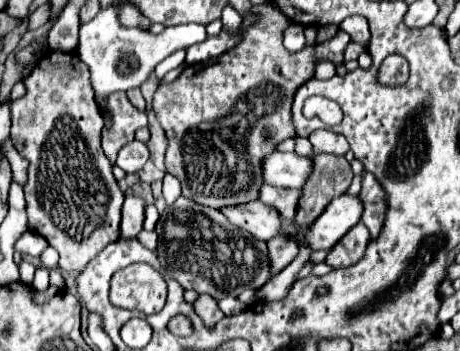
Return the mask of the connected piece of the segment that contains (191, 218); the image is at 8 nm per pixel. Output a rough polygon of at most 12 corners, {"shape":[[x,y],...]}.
{"shape":[[180,196],[156,254],[184,290],[220,300],[270,278],[266,242]]}

